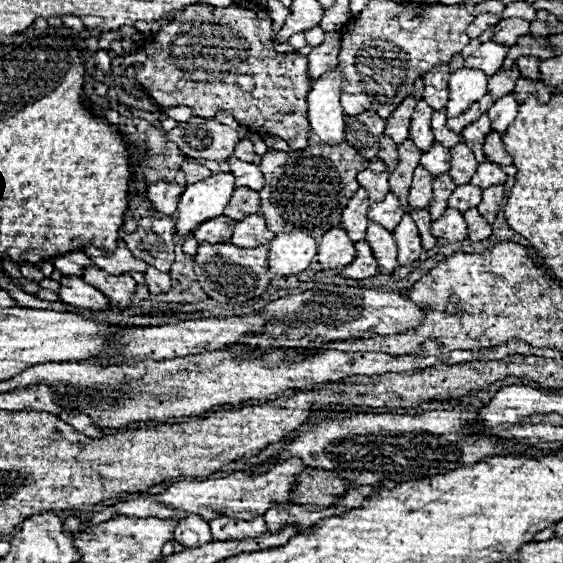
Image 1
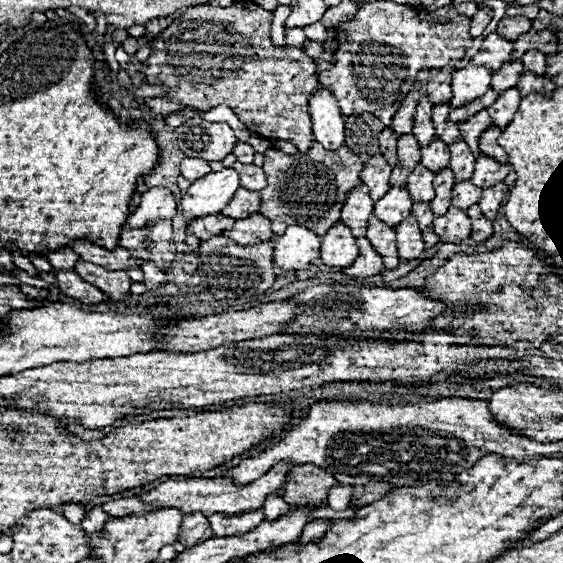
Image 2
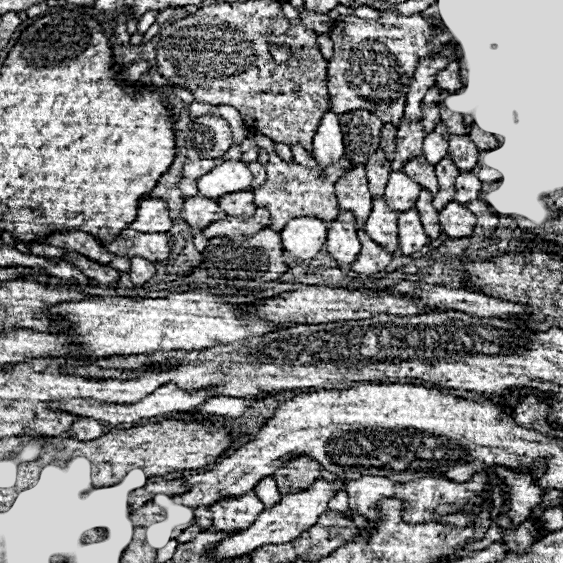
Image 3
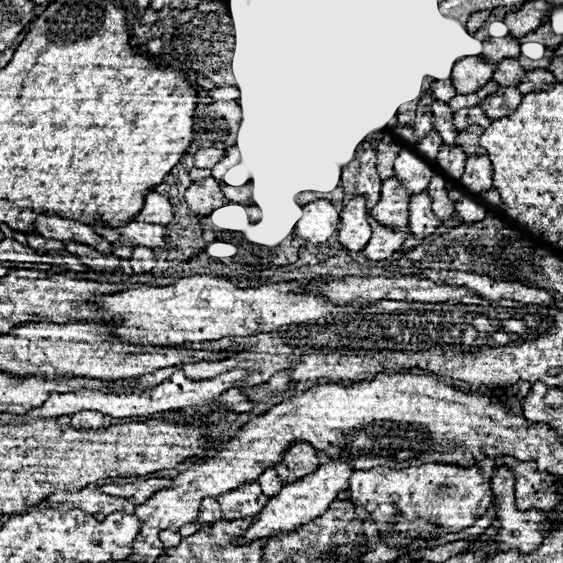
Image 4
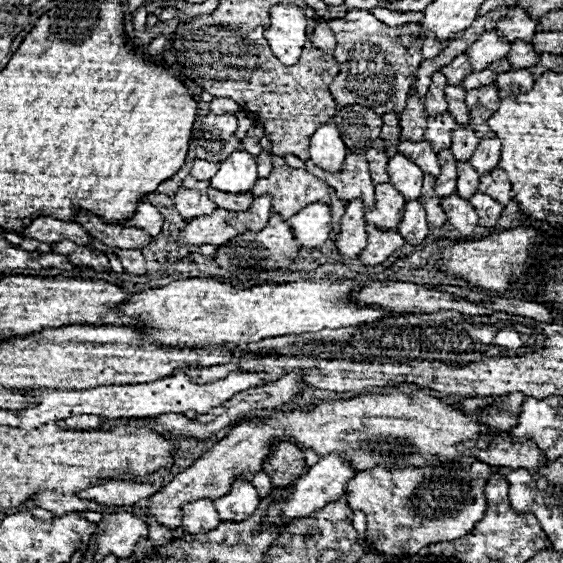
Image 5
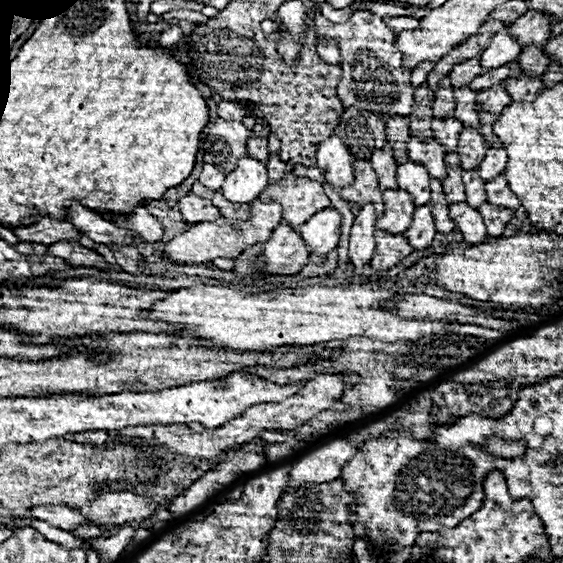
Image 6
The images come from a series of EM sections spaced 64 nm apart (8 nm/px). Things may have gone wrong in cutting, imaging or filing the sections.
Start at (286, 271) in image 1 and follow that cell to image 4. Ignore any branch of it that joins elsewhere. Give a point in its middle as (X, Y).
(315, 223)

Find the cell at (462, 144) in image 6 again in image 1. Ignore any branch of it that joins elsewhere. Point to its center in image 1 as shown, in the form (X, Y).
(463, 170)

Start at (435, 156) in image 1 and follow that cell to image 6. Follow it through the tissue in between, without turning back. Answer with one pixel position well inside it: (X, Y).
(446, 131)

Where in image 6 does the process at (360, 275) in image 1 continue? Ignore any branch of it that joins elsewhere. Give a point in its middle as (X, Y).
(391, 249)

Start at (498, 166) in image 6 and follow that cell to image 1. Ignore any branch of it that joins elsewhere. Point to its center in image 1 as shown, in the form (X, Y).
(488, 174)

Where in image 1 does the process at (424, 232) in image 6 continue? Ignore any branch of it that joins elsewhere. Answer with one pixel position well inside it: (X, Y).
(408, 240)

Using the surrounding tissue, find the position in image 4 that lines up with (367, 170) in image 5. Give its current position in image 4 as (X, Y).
(376, 159)

